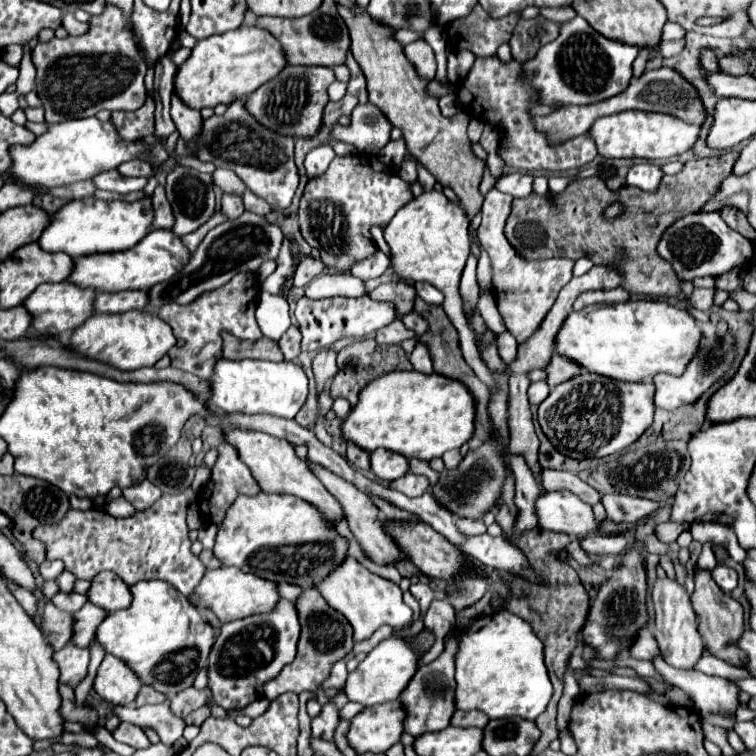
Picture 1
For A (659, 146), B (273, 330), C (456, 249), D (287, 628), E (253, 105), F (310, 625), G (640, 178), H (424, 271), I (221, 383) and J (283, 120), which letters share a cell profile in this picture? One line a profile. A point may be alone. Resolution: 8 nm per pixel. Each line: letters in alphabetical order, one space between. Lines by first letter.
A
B
C H
D
E J
F
G
I

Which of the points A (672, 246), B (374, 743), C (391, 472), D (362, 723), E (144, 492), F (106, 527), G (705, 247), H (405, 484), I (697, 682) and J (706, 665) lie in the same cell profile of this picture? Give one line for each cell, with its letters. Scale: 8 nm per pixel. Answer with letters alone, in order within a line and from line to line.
A G
B D
C
E
F
H
I
J

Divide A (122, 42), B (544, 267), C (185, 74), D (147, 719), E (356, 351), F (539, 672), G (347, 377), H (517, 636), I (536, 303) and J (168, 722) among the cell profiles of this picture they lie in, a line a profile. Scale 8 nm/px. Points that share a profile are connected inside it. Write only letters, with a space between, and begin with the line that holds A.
A
B I
C
D J
E G
F H

